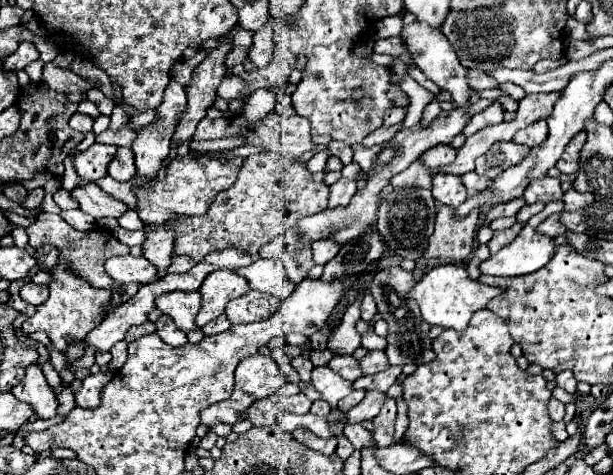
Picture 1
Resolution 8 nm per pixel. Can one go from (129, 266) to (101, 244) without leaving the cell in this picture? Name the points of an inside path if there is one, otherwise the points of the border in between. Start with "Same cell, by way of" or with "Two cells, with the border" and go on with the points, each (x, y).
Two cells, with the border (114, 286), (112, 285), (114, 283), (112, 277), (106, 273), (104, 263), (110, 257), (131, 254)

